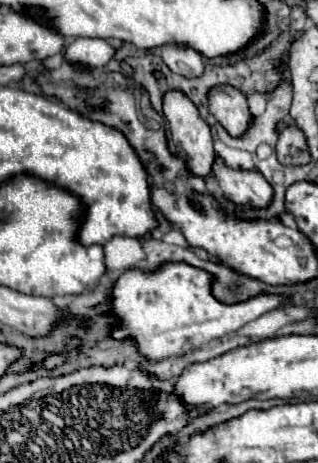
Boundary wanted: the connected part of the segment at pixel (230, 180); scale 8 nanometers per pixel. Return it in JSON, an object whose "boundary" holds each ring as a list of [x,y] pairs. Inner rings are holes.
{"boundary":[[[217,159],[213,165],[213,177],[217,179],[225,197],[235,205],[265,209],[273,201],[273,187],[263,179],[263,175],[259,175],[259,171],[233,171],[227,169],[221,159]]]}

